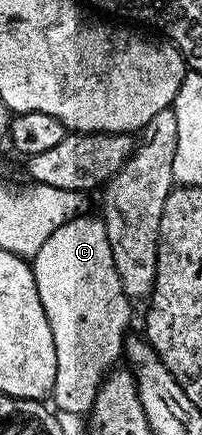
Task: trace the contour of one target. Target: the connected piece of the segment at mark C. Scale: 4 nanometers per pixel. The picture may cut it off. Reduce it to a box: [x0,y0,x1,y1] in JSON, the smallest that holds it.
[31,215,131,416]

